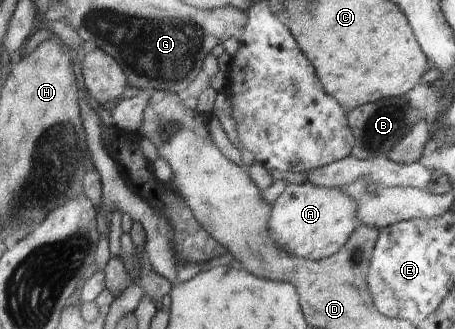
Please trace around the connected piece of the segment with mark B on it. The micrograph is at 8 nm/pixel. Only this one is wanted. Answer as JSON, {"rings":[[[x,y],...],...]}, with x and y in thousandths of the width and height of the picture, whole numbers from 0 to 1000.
{"rings":[[[853,295],[842,304],[811,310],[787,328],[763,334],[760,353],[778,410],[778,447],[769,471],[787,486],[815,480],[851,480],[855,456],[897,407],[916,374],[934,365],[932,343],[897,319],[881,295]]]}

